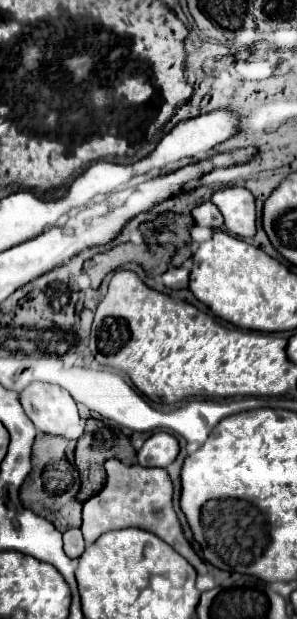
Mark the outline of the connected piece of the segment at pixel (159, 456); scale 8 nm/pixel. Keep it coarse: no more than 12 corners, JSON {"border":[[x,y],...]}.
{"border":[[171,433],[151,435],[139,451],[139,465],[167,467],[179,453]]}

